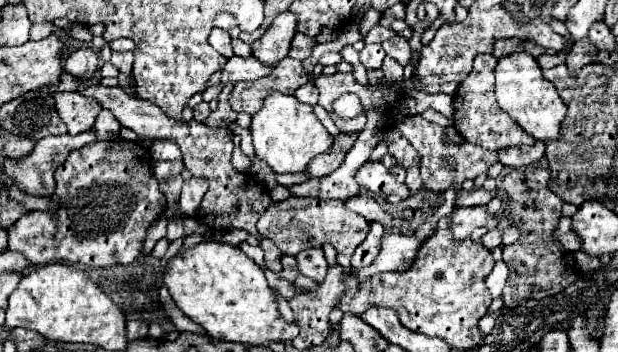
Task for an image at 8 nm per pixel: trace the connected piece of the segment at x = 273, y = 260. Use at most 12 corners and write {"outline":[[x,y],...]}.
{"outline":[[260,243],[264,261],[274,273],[282,271],[280,251],[272,243]]}

